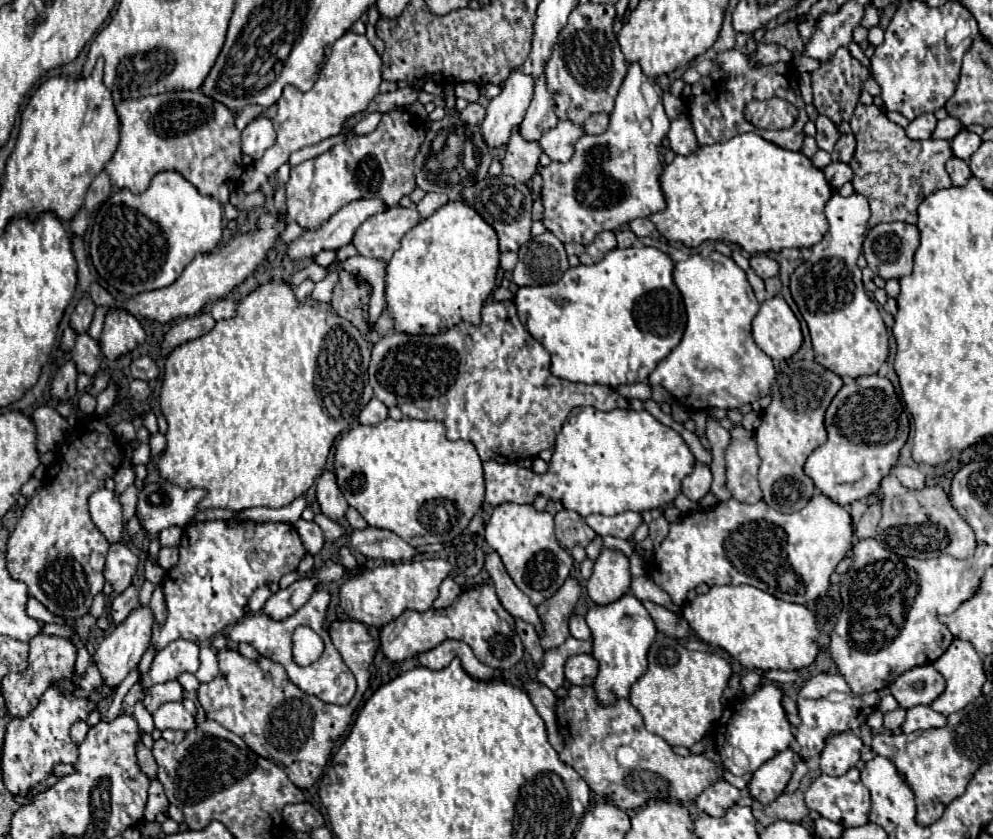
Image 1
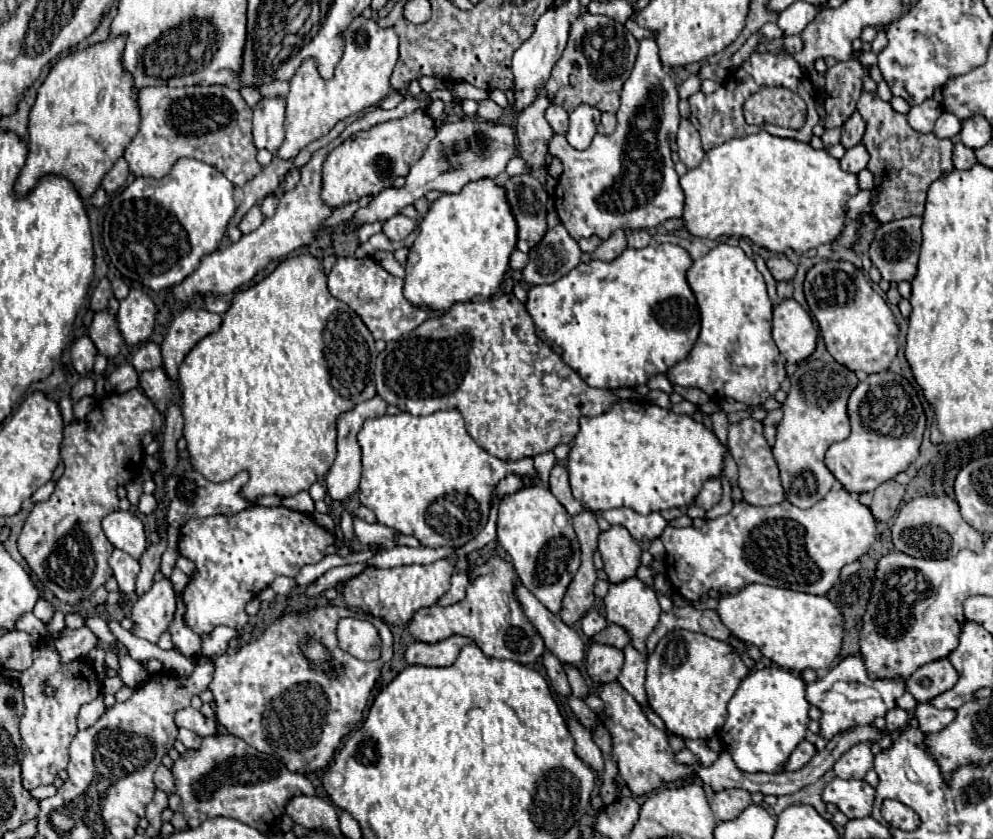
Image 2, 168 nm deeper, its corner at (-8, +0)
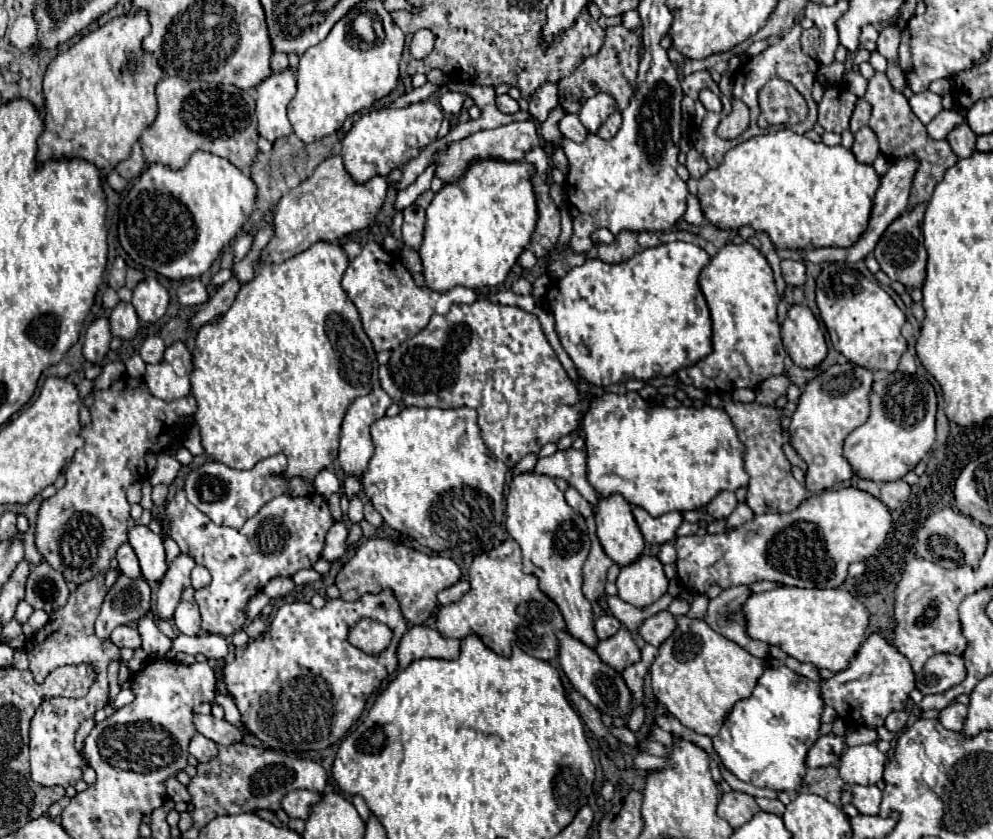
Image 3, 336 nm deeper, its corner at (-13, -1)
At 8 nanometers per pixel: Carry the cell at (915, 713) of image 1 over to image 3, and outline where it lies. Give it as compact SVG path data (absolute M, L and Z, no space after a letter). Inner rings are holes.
M950 704L950 706L940 710L938 720L946 730L956 730L958 732L962 728L964 720L966 720L966 712L968 712L968 708L964 704Z

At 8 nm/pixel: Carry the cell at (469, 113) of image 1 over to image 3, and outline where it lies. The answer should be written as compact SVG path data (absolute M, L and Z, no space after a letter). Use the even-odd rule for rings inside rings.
M508 94L498 96L498 98L496 98L496 104L498 104L498 110L504 112L504 114L516 114L516 112L520 110L518 104L516 104L516 100L512 100Z

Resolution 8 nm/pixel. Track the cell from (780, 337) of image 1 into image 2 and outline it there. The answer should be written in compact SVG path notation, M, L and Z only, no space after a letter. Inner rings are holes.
M785 299L773 309L773 339L787 363L799 363L815 351L817 329L795 299Z

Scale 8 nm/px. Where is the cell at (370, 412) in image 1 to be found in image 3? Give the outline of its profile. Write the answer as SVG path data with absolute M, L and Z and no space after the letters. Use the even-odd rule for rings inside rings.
M374 388L370 394L354 400L348 408L346 408L346 414L344 414L344 420L342 420L342 432L340 432L340 452L338 452L338 460L340 460L340 468L346 476L356 476L360 478L366 468L368 468L368 462L374 454L374 444L370 440L370 424L374 420L380 420L386 416L386 410L390 408L392 400L390 396L382 390L382 388Z

